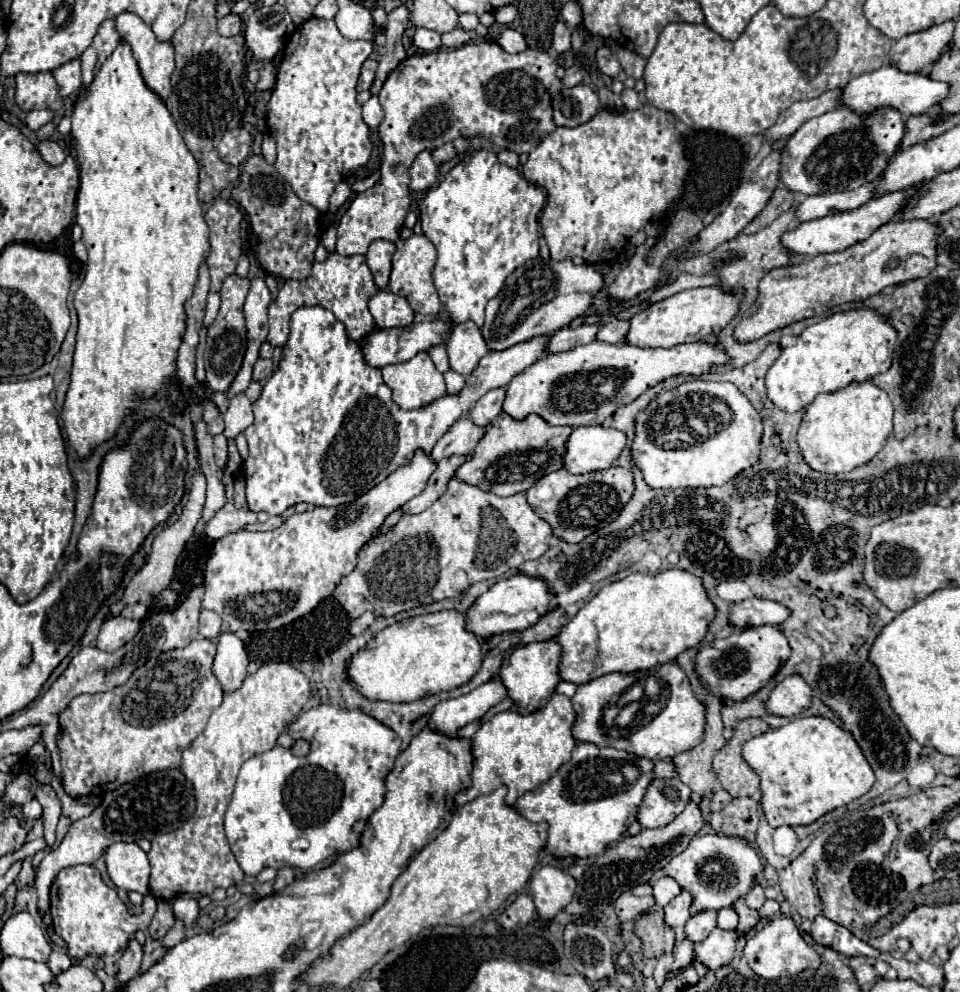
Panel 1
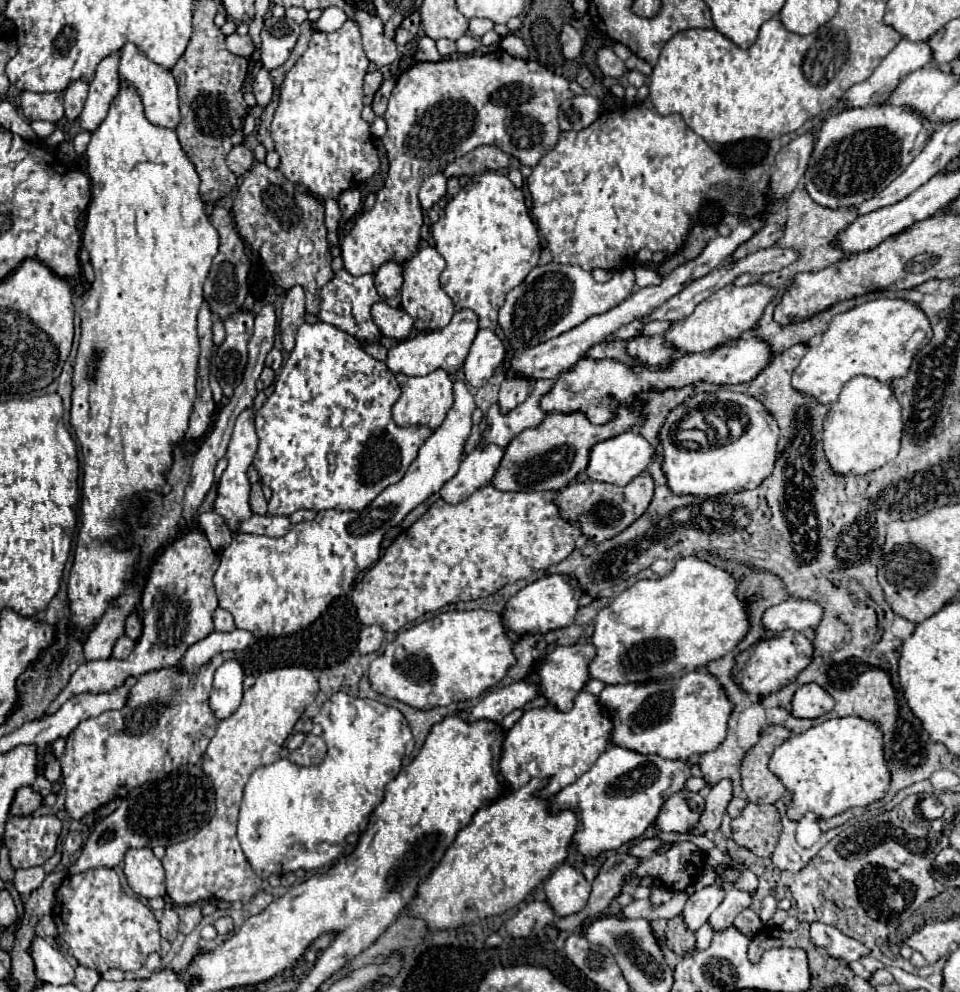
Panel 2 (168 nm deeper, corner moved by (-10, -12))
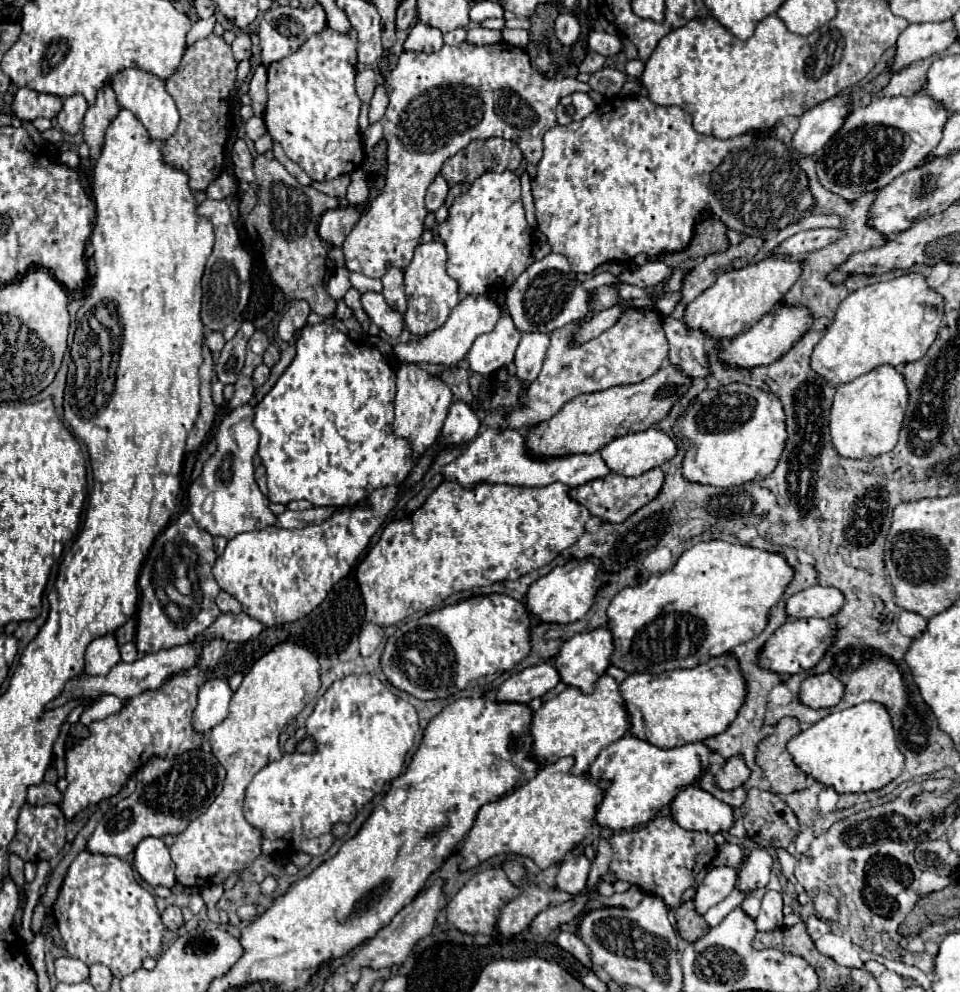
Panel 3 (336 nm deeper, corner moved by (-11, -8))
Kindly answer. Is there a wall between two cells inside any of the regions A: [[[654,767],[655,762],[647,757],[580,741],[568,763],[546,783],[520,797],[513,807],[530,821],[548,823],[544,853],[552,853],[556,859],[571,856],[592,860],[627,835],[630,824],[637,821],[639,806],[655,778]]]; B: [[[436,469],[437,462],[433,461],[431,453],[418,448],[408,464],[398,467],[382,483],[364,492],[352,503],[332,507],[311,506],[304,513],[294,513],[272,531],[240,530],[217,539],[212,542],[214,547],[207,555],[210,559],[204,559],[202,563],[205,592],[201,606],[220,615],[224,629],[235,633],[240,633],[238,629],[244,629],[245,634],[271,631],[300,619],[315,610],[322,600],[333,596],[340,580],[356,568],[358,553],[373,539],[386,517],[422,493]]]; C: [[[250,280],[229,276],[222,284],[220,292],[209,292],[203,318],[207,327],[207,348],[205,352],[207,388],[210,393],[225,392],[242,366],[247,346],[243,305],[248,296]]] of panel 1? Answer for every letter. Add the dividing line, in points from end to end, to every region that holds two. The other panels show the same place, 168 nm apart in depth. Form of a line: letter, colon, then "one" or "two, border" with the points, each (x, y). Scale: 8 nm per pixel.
A: one
B: one
C: two, border (218, 293), (220, 298), (219, 308), (209, 327)

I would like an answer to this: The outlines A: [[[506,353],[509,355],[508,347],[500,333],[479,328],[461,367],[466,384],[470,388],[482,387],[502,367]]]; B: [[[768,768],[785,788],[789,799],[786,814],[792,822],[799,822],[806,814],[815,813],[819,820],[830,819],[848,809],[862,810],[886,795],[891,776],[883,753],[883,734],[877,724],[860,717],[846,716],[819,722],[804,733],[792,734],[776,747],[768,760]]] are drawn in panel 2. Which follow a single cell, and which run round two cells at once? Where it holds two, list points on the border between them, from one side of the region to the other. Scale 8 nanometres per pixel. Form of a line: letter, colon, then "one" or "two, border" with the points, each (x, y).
A: one
B: one

